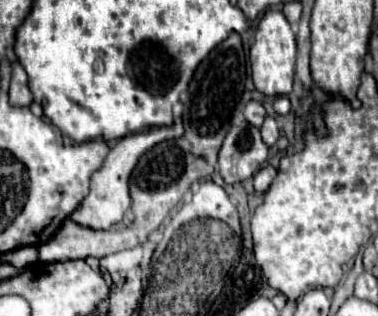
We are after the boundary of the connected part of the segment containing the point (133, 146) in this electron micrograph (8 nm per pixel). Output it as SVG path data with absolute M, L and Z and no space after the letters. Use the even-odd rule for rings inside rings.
M175 119L175 123L171 127L155 127L155 129L147 131L147 133L151 133L151 135L127 135L109 151L109 155L105 157L103 165L91 175L89 195L79 203L79 209L75 209L75 213L71 213L71 217L67 217L67 219L75 221L75 223L79 223L83 227L97 229L97 231L109 229L111 225L115 225L115 223L119 223L123 219L123 213L131 205L127 181L129 181L129 175L131 175L133 167L137 165L137 159L147 149L157 145L159 141L165 141L165 139L171 139L171 137L181 137L183 135L183 125L181 125L181 119Z

